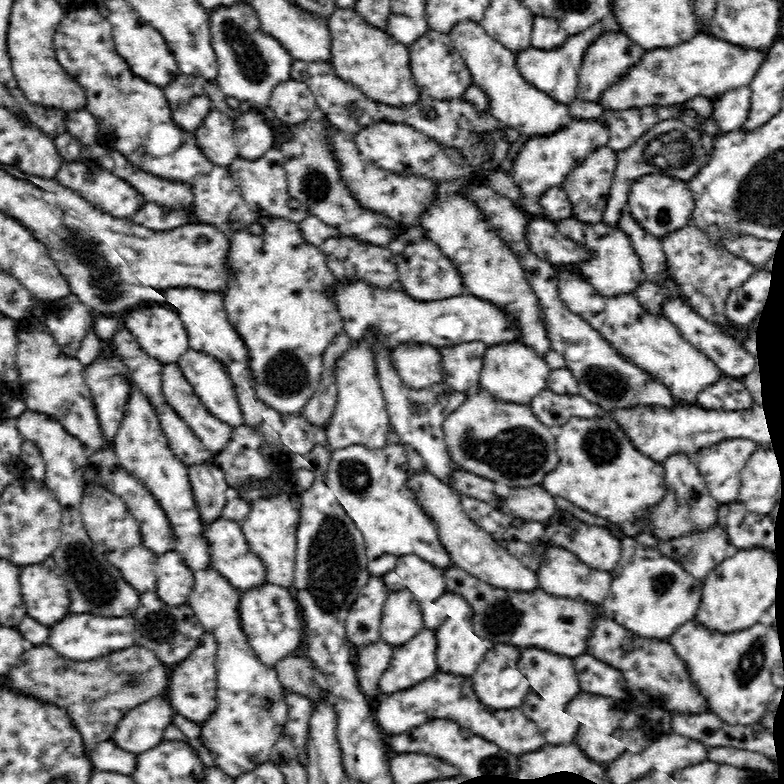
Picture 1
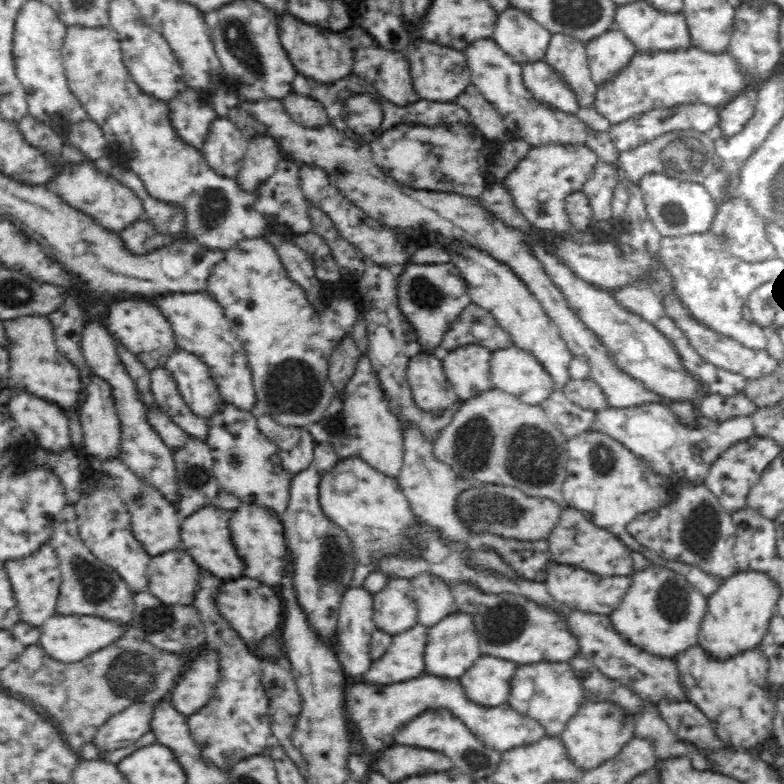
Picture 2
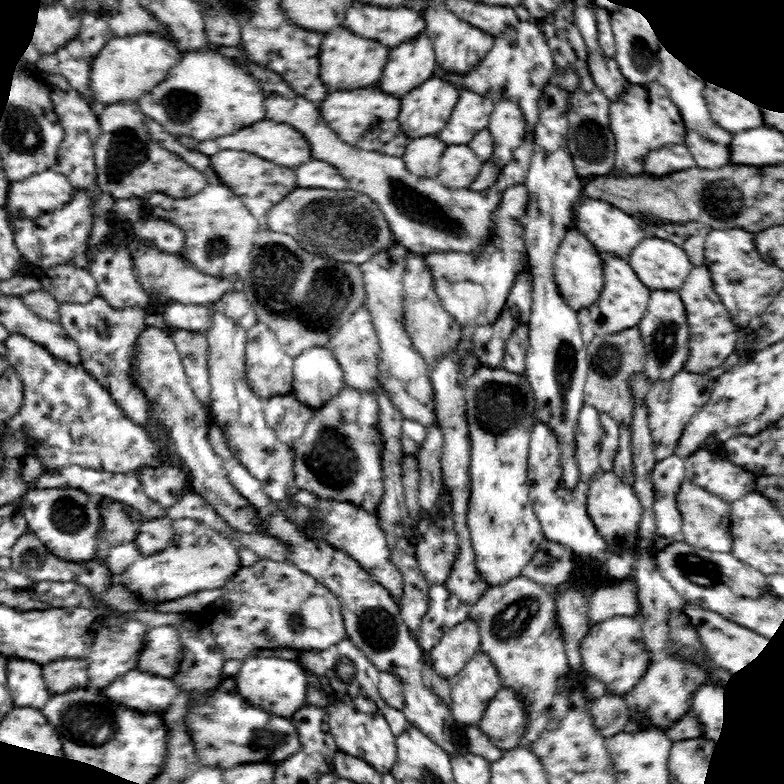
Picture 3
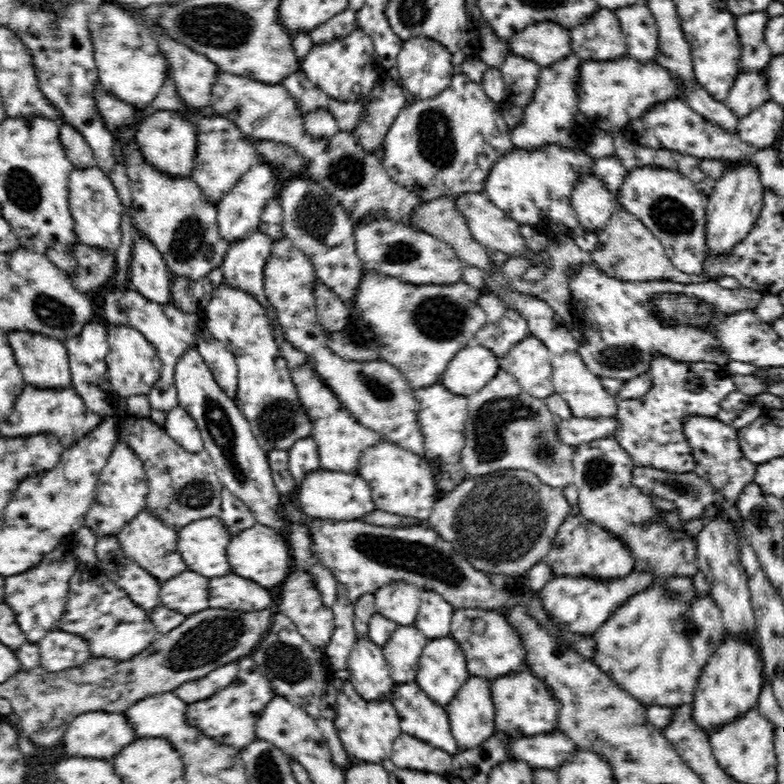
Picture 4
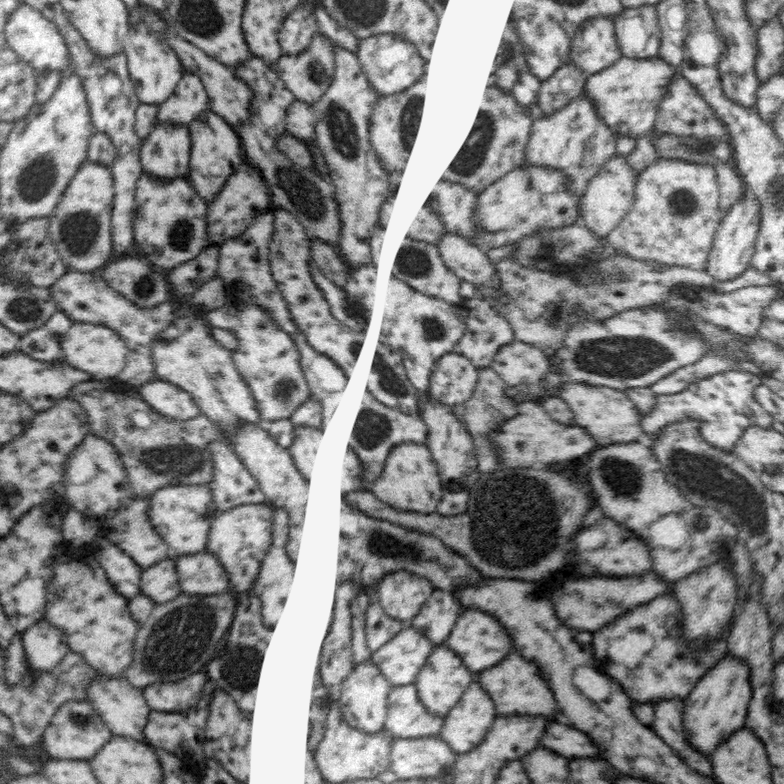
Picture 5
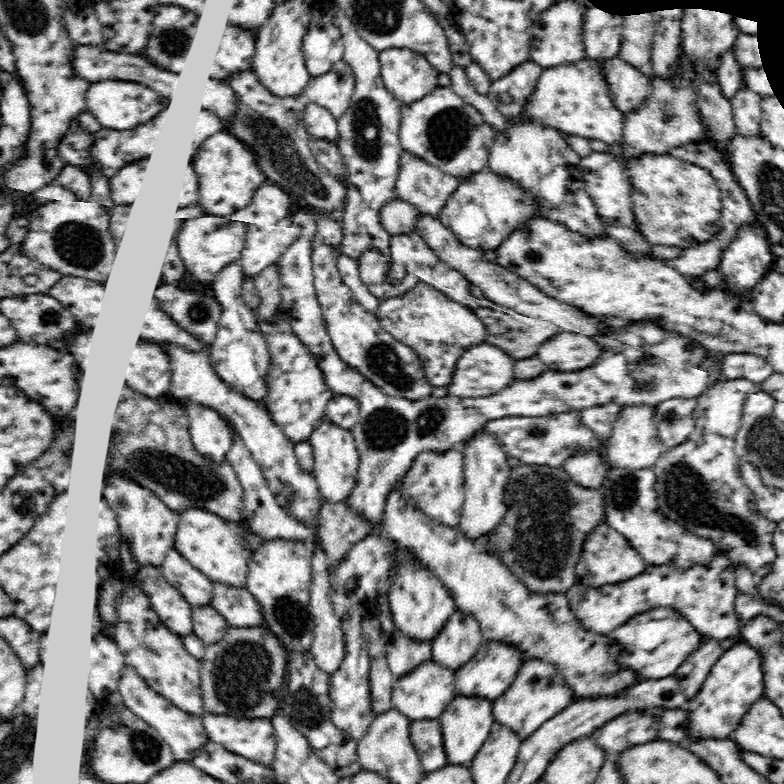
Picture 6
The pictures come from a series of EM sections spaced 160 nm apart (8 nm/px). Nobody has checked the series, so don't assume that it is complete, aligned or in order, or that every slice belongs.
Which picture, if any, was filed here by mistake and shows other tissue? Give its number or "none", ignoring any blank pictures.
none

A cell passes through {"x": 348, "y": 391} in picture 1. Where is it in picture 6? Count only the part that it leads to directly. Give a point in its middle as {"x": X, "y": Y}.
{"x": 435, "y": 478}

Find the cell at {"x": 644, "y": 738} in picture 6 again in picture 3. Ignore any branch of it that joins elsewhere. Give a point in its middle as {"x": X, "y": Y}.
{"x": 394, "y": 26}

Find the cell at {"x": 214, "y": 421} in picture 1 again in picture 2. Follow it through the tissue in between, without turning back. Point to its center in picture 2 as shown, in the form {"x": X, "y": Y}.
{"x": 165, "y": 389}

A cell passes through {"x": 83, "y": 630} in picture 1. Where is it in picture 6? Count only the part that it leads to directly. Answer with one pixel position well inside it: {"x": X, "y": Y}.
{"x": 100, "y": 662}

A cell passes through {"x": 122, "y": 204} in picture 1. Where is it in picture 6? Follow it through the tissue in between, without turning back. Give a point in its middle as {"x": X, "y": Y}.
{"x": 68, "y": 234}

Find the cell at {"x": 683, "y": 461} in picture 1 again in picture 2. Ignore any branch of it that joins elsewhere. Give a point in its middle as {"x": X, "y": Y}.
{"x": 696, "y": 530}

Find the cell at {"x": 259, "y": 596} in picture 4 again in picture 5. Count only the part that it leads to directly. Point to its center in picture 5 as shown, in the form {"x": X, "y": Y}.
{"x": 199, "y": 574}

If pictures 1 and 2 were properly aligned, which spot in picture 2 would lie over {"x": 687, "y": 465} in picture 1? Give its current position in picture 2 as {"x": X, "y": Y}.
{"x": 695, "y": 472}

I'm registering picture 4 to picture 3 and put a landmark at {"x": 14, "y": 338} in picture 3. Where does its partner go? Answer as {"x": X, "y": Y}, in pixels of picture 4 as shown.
{"x": 776, "y": 359}

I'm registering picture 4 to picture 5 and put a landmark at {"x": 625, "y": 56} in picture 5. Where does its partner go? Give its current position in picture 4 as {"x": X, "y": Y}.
{"x": 589, "y": 55}

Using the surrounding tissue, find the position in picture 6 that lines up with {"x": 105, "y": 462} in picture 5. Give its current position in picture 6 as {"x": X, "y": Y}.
{"x": 147, "y": 477}

